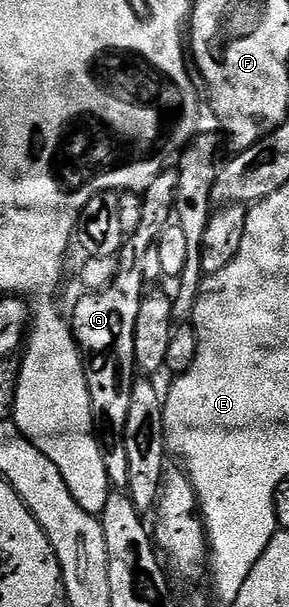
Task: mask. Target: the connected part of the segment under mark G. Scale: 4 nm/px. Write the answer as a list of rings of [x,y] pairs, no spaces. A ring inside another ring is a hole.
[[[163,170],[143,189],[139,228],[121,245],[115,278],[103,291],[82,295],[82,300],[74,306],[71,315],[73,336],[77,340],[77,349],[81,351],[81,365],[85,368],[85,381],[91,398],[93,434],[103,454],[103,466],[106,467],[109,483],[117,490],[128,489],[124,431],[135,381],[135,318],[147,292],[143,271],[140,270],[140,258],[141,253],[150,248],[151,241],[160,237],[170,223],[176,180],[176,171]]]

